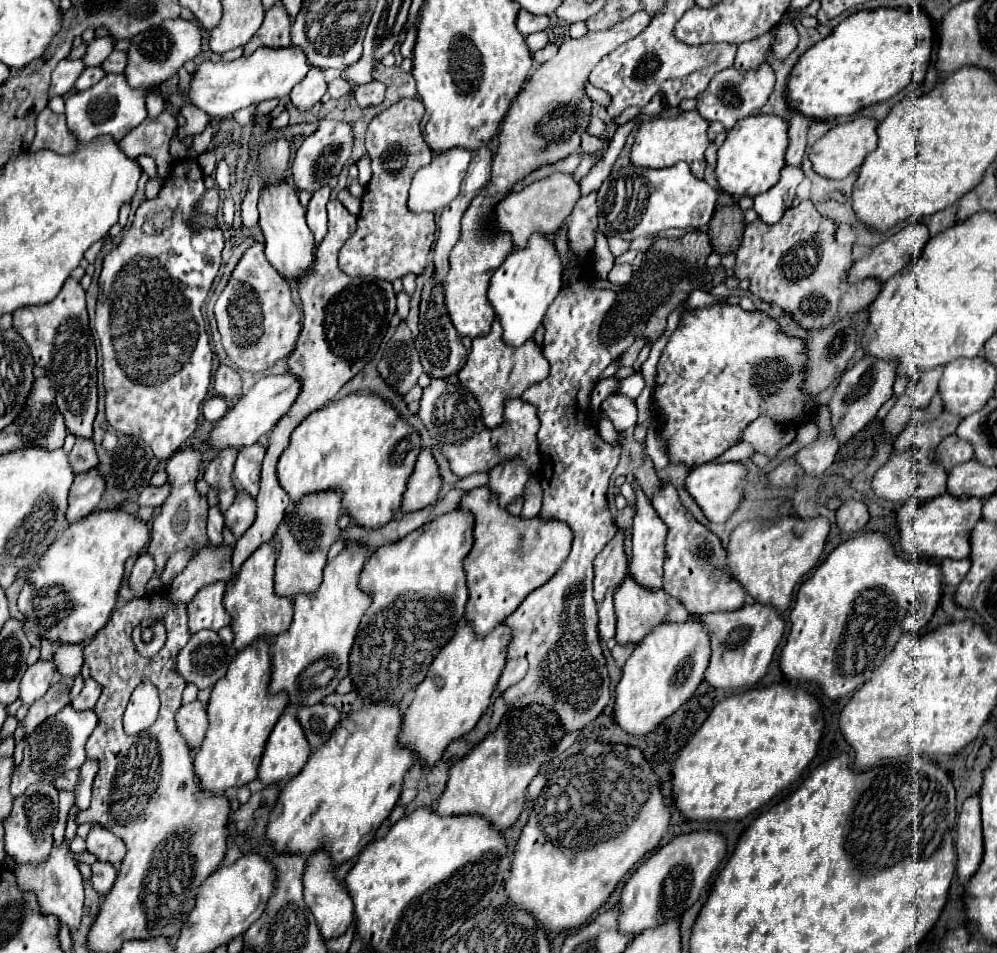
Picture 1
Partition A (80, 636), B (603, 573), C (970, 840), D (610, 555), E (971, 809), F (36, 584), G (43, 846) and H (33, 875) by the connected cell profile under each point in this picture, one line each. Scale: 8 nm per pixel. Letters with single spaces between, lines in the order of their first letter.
A F
B D
C E
G
H

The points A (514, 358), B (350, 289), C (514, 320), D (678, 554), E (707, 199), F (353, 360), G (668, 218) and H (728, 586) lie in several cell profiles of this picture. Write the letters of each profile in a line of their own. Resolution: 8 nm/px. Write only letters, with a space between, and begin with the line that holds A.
A
B F
C
D H
E G

